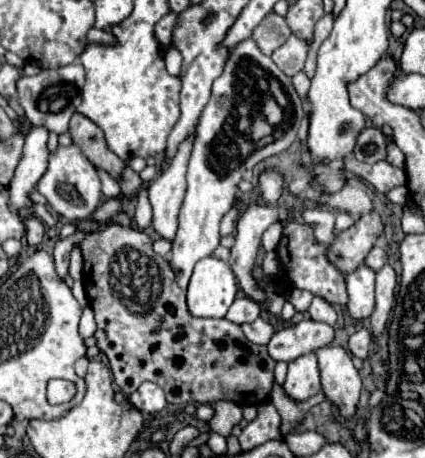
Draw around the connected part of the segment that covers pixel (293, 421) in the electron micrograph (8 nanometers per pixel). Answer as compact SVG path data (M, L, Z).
M275 383L273 385L273 391L271 391L271 403L275 405L275 409L279 411L281 415L281 433L287 435L291 429L295 429L303 419L305 415L309 413L309 409L317 403L321 403L325 399L323 393L319 395L313 395L311 399L307 401L293 401L285 395L285 391Z

